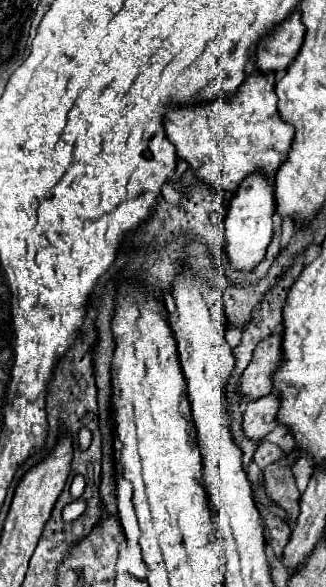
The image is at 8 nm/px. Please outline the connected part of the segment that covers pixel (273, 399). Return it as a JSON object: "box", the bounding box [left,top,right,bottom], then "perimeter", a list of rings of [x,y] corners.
{"box":[242,394,280,440],"perimeter":[[[268,394],[256,400],[246,402],[246,410],[242,414],[244,434],[252,440],[262,440],[276,424],[276,416],[280,410],[280,394]]]}

